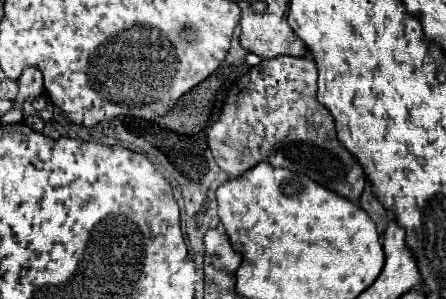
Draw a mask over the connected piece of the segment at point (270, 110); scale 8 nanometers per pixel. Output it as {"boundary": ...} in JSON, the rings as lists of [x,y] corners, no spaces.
{"boundary":[[[278,55],[272,59],[262,59],[256,67],[250,67],[228,91],[220,117],[208,129],[208,147],[218,167],[226,171],[230,177],[240,177],[256,163],[268,161],[274,167],[288,167],[290,171],[308,175],[316,183],[332,189],[334,193],[346,197],[352,203],[358,201],[366,183],[364,171],[356,159],[350,161],[350,153],[336,139],[332,115],[328,115],[326,107],[316,101],[316,81],[316,63],[304,57]]]}

